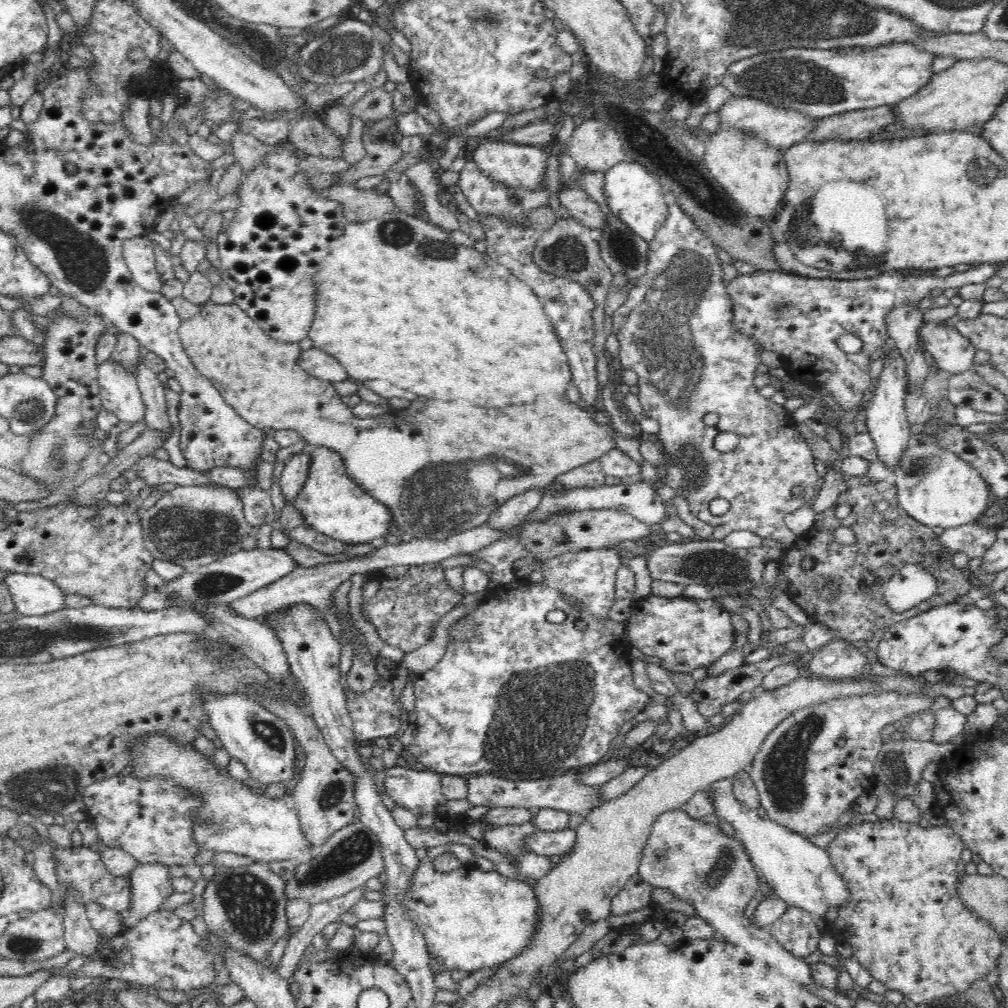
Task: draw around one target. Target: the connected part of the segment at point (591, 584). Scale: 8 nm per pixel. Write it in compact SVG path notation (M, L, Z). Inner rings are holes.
M618 547L610 549L596 549L589 551L580 551L566 553L565 555L555 556L553 559L546 559L542 562L541 570L543 581L535 583L530 579L511 579L510 582L504 584L499 583L493 589L486 590L486 598L480 601L480 606L475 612L463 617L463 619L472 622L473 618L478 623L478 628L473 638L466 641L459 641L456 643L452 637L449 636L448 649L446 655L427 672L424 672L416 677L414 687L415 710L414 723L416 723L416 736L414 736L414 743L409 746L409 750L416 757L419 763L422 763L426 769L437 772L440 775L454 774L456 776L475 776L492 774L494 776L511 779L523 780L530 779L530 774L541 772L542 774L550 770L564 770L577 771L579 769L588 768L600 762L610 749L612 749L611 742L620 734L620 728L626 724L628 720L632 720L636 714L640 714L646 704L648 704L649 697L635 687L630 668L630 657L620 647L614 636L603 626L603 619L609 618L610 610L614 601L615 586L617 580L617 572L621 567L623 551ZM569 598L576 601L578 605L584 606L583 612L574 611L566 602ZM553 610L561 610L566 613L566 620L561 624L550 624L546 620L548 612ZM584 621L586 628L584 630L576 630L575 622Z

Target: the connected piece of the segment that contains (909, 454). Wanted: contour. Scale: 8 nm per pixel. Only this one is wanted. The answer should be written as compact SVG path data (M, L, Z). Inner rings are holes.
M910 443L894 471L900 506L914 520L926 526L944 529L962 526L981 517L992 504L986 479L970 463L936 443Z

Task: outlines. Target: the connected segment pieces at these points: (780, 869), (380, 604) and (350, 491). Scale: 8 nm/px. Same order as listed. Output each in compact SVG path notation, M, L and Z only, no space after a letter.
M730 776L713 782L709 789L715 804L713 818L728 822L735 830L737 839L743 844L753 867L766 877L776 896L788 903L788 907L798 907L808 911L814 918L825 919L828 908L840 908L850 900L847 881L831 863L826 848L810 843L804 835L774 822L770 818L761 818L756 809L744 805L734 795L734 777Z
M440 563L408 567L405 575L376 582L376 577L364 582L363 614L376 627L380 639L398 647L404 653L413 652L433 638L432 629L460 602L464 594L454 591L446 581L445 569Z
M326 447L311 448L310 453L306 482L296 500L292 500L292 505L302 513L306 525L348 545L370 543L374 538L393 531L390 509L372 498L347 475L340 453Z

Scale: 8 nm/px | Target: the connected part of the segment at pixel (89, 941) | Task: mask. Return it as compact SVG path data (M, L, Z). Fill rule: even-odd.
M67 891L67 902L64 906L64 938L68 950L81 957L93 957L98 954L99 932L92 927L86 914L85 906L78 903L76 893Z

